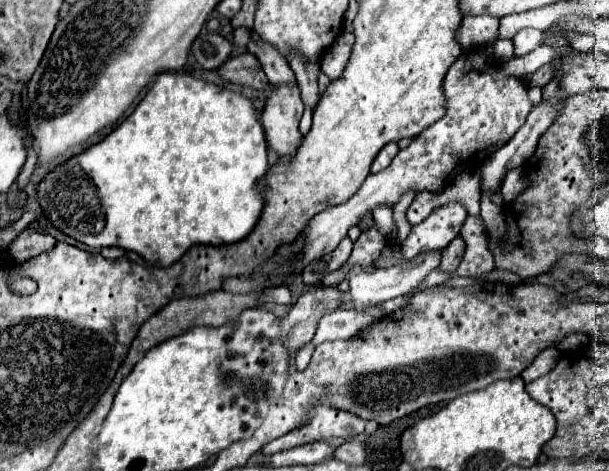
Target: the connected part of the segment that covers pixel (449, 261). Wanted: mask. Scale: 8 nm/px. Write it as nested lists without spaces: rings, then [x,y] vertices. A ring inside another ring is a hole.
[[[460,236],[454,238],[454,240],[448,244],[448,248],[444,248],[444,256],[442,256],[440,270],[442,270],[442,272],[454,272],[454,270],[458,268],[458,264],[460,264],[462,256],[464,256],[464,248],[466,248],[464,240],[462,240]]]

